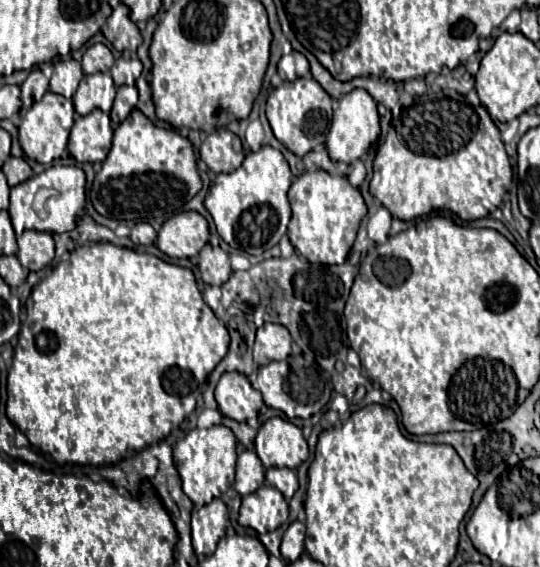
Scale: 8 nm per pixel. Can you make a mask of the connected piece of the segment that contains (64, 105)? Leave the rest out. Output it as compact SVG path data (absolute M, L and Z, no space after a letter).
M47 92L39 102L35 102L31 106L31 110L25 114L23 122L19 124L19 144L25 152L27 158L49 164L55 158L59 158L67 146L67 138L69 138L69 130L73 126L73 116L75 116L75 108L73 102L67 100L65 96Z

